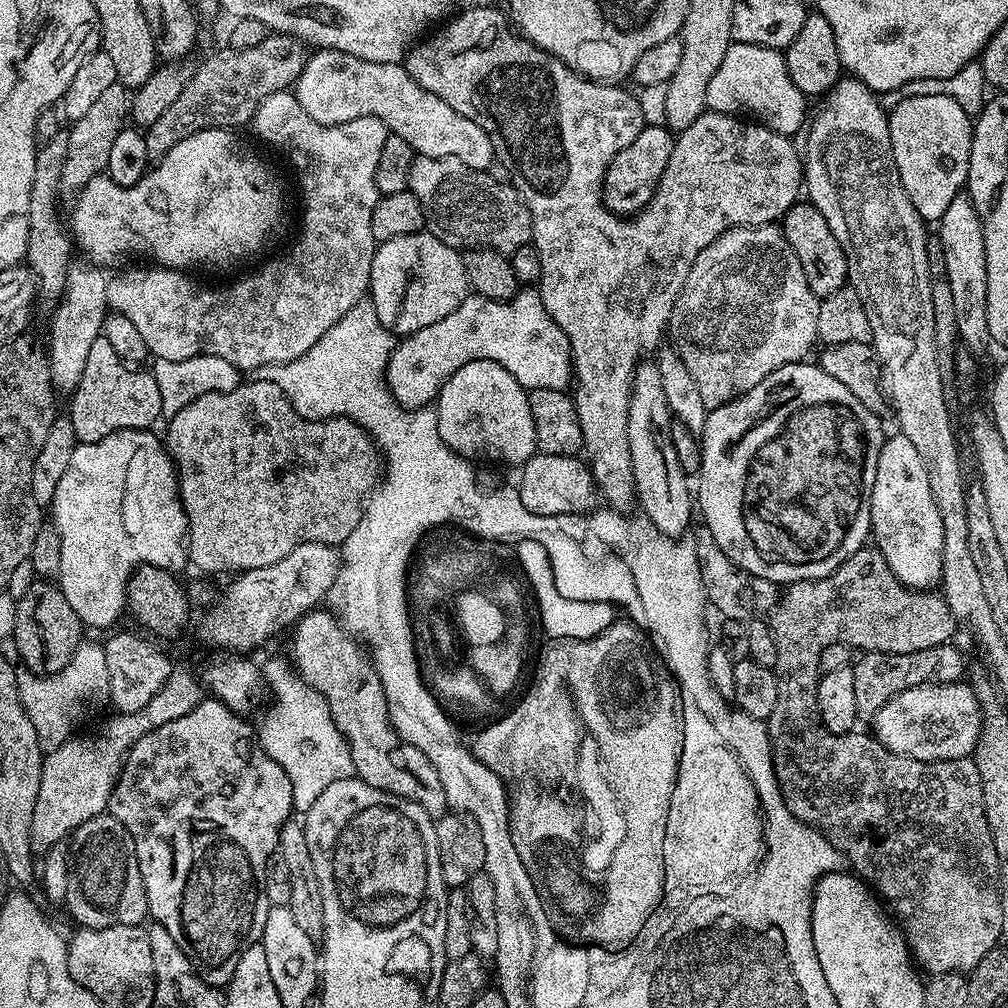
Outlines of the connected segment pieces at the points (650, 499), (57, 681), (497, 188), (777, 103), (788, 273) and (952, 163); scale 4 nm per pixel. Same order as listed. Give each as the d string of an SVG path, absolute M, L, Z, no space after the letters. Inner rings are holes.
M641 362L636 365L636 372L632 375L632 393L630 394L630 406L628 407L628 421L626 422L626 434L630 438L630 462L632 463L632 473L634 474L634 482L636 483L636 499L639 508L641 507L645 514L646 520L660 532L661 536L669 538L680 538L685 535L684 532L688 528L688 523L692 520L692 512L694 516L694 492L688 489L690 484L689 477L684 475L682 466L678 466L678 454L674 454L674 438L672 437L672 425L674 423L673 414L670 406L666 402L666 390L662 390L662 374L658 374L658 366L655 362Z
M90 640L81 641L74 657L62 670L50 676L38 676L24 672L17 679L20 704L26 710L27 717L34 723L40 751L48 753L65 743L71 737L72 726L80 706L90 698L104 696L109 688L109 670L106 665L103 647Z
M416 156L410 166L408 191L418 198L427 231L457 250L492 248L511 254L532 244L532 219L512 185L494 182L486 170L474 170L458 158Z
M735 42L726 50L726 58L722 58L722 66L718 66L714 78L710 78L710 86L706 86L706 102L711 111L751 118L755 123L765 124L770 130L789 138L795 137L800 127L800 131L805 127L804 111L809 104L798 86L790 82L781 49Z
M760 224L757 228L732 228L710 242L692 263L676 308L668 320L667 339L686 362L690 378L702 394L702 402L714 409L754 390L762 378L787 364L799 364L818 340L818 310L821 297L810 290L798 254L786 242L783 227Z
M918 94L914 98L899 100L890 109L888 112L888 125L890 126L890 146L894 154L894 166L898 170L898 178L902 182L902 186L914 206L914 210L918 210L918 214L925 222L938 222L942 218L942 214L946 214L946 209L950 206L950 202L954 202L954 198L965 191L968 182L968 171L970 170L970 150L972 149L972 130L974 127L973 117L968 116L966 110L962 110L962 106L958 106L958 102L954 102L954 98L946 98L946 94Z

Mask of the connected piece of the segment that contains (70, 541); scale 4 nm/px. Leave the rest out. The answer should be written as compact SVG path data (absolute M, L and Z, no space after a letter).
M147 428L122 430L102 438L98 442L90 442L89 444L77 443L74 454L70 458L70 466L66 466L66 474L62 474L62 482L58 482L58 490L54 490L50 511L52 511L53 520L51 520L51 523L56 531L60 533L58 587L62 590L66 602L70 602L70 607L74 609L74 614L78 614L81 624L89 629L108 627L108 629L111 629L113 627L111 624L120 615L125 615L128 606L128 580L141 564L177 570L176 568L185 567L188 559L188 549L186 547L188 519L184 513L184 507L180 504L180 482L176 479L176 466L172 462L172 455L168 453L163 439L159 435L155 436L154 433L155 431Z

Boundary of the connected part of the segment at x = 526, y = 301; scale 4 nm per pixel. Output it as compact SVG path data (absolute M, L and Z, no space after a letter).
M520 290L509 300L491 300L485 296L470 294L458 306L458 310L446 314L442 322L434 322L434 326L426 326L414 334L403 337L393 347L392 357L388 363L388 391L406 409L429 407L439 397L440 387L454 373L462 370L466 362L479 360L498 362L502 370L510 370L510 374L514 374L517 382L529 390L541 388L563 392L574 380L570 344L566 334L562 334L562 330L550 318L550 314L546 314L546 306L539 291Z

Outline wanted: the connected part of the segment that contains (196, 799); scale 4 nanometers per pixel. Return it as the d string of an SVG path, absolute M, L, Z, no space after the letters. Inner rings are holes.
M204 698L190 714L182 714L182 718L174 718L174 722L166 722L166 726L158 726L158 730L150 730L150 734L142 734L138 742L124 758L124 766L116 780L114 790L110 794L107 815L118 818L122 826L130 834L134 842L134 850L138 858L138 870L142 870L142 886L146 886L146 902L148 915L157 924L161 924L178 944L178 950L191 962L193 970L202 978L202 982L211 984L213 988L223 989L234 974L234 966L238 966L238 958L242 958L242 950L261 943L264 939L266 914L270 907L266 898L266 862L277 855L280 847L280 831L285 822L293 815L292 791L290 778L286 778L286 770L274 762L260 748L260 741L249 721L238 713L230 711L224 703L215 698Z

